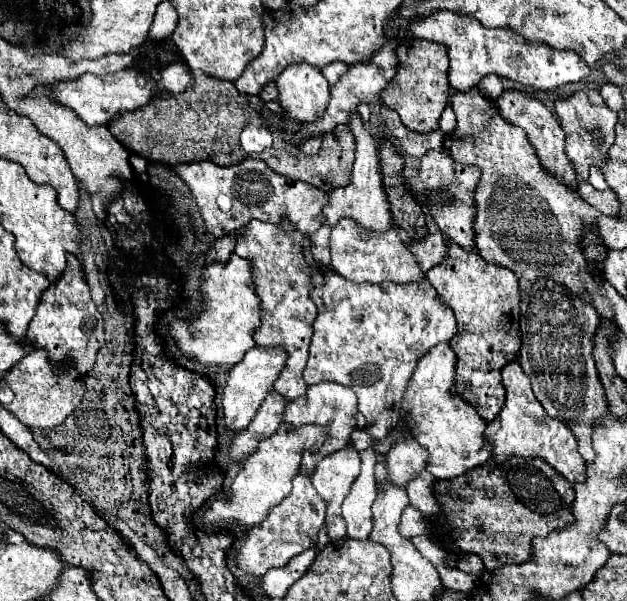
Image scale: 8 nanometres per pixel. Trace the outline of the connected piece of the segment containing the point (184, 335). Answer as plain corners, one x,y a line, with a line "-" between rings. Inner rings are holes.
232,252
226,264
210,264
202,278
200,290
206,296
204,312
192,322
172,322
170,334
176,338
184,356
206,366
234,366
254,346
254,328
258,328
262,312
258,294
254,292
254,280
250,280
250,260
242,260

